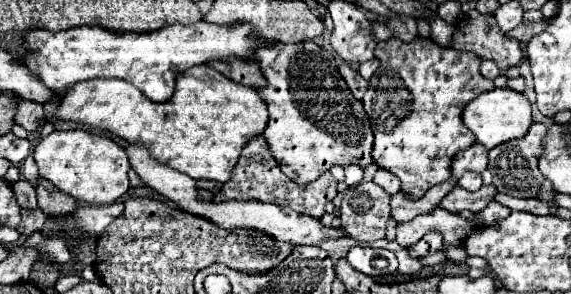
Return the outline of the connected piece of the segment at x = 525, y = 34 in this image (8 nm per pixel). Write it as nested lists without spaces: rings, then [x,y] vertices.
[[[534,20],[534,22],[528,22],[528,24],[520,24],[518,28],[510,30],[506,36],[512,38],[512,40],[518,40],[522,44],[528,44],[536,34],[540,34],[542,30],[546,30],[546,20]]]

